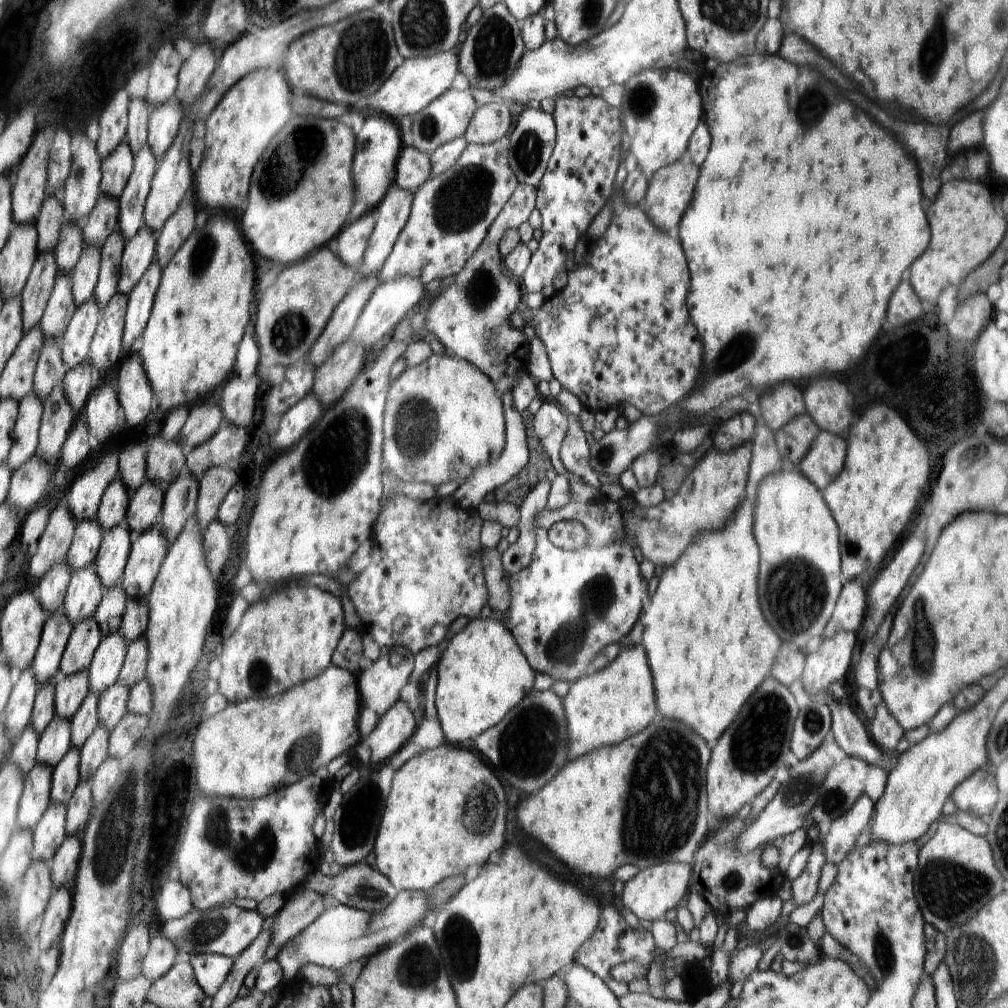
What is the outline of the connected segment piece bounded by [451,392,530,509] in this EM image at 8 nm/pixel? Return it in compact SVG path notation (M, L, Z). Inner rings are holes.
M504 392L503 410L507 424L507 446L504 447L503 455L500 456L498 460L494 460L492 464L484 464L479 471L476 471L476 474L472 476L470 480L466 480L466 482L451 495L452 500L455 500L457 505L466 504L464 508L476 509L477 506L480 506L480 504L484 502L486 494L495 491L498 487L502 487L507 480L510 480L512 476L518 474L530 460L525 424L522 420L521 413L515 409L512 392Z

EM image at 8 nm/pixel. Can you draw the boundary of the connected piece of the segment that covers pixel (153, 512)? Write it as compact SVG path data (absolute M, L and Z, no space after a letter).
M147 479L146 484L133 495L128 511L127 526L135 537L160 525L164 503L162 486Z

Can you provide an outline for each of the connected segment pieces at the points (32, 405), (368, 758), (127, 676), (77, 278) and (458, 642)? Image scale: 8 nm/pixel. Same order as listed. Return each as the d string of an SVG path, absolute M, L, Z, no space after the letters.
M36 391L28 394L20 403L20 414L16 425L16 442L14 442L14 448L9 458L12 472L18 472L19 468L22 468L39 452L44 413L45 406Z
M398 702L382 716L368 738L354 749L362 764L378 764L392 756L414 734L416 722L408 704Z
M142 636L142 640L129 645L129 652L123 668L120 682L124 682L130 690L146 680L150 664L150 640Z
M85 242L84 254L72 276L72 290L74 290L74 298L78 304L77 308L82 308L96 294L101 274L102 256L103 252L98 246Z
M493 616L470 619L466 628L450 640L438 664L440 668L435 693L436 710L446 740L454 744L478 738L488 728L495 727L511 708L522 702L522 698L534 684L534 669L524 656L522 648L507 627L502 626Z

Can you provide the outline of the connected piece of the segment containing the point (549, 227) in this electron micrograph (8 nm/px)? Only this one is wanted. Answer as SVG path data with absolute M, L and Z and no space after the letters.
M572 93L559 95L555 98L555 109L551 115L559 126L559 140L555 143L546 174L535 188L535 208L542 216L543 235L532 255L532 262L519 280L522 290L540 292L546 300L558 291L558 270L564 268L566 252L574 248L574 242L586 232L588 224L594 220L612 192L622 136L616 107L592 94L584 98Z

